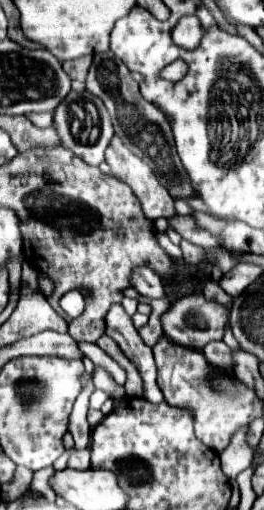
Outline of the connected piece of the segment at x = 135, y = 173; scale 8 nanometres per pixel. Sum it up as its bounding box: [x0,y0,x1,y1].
[106,136,176,220]

